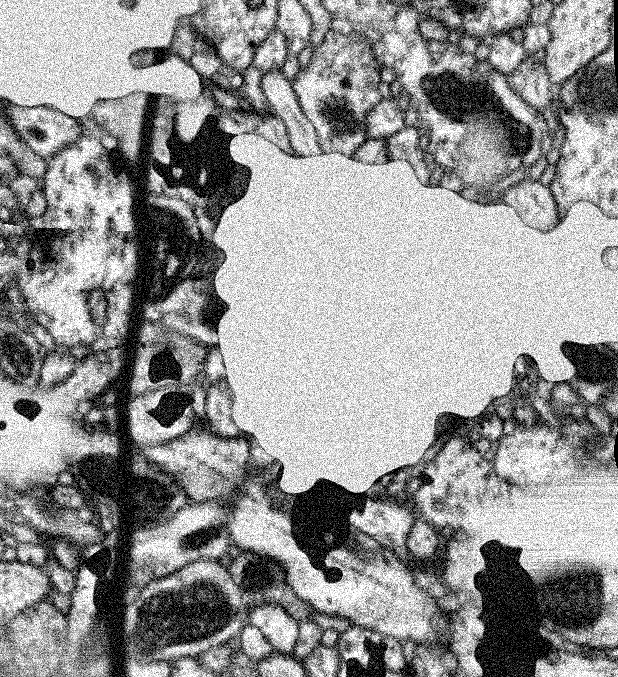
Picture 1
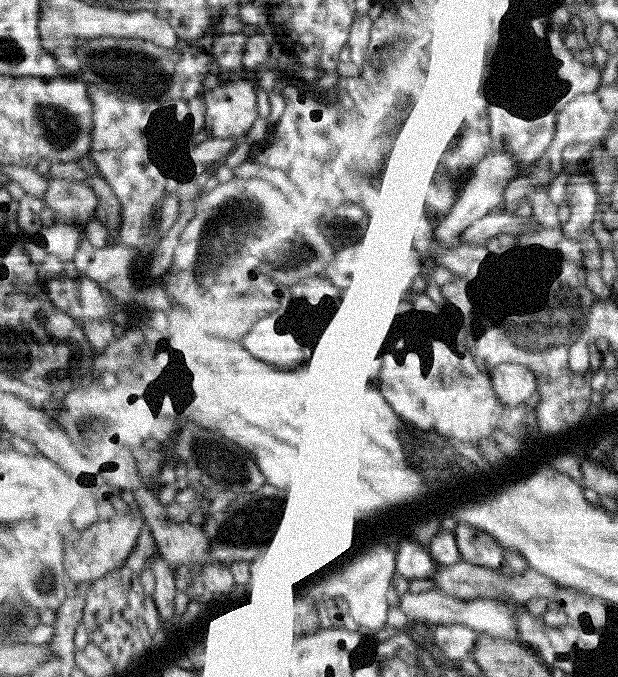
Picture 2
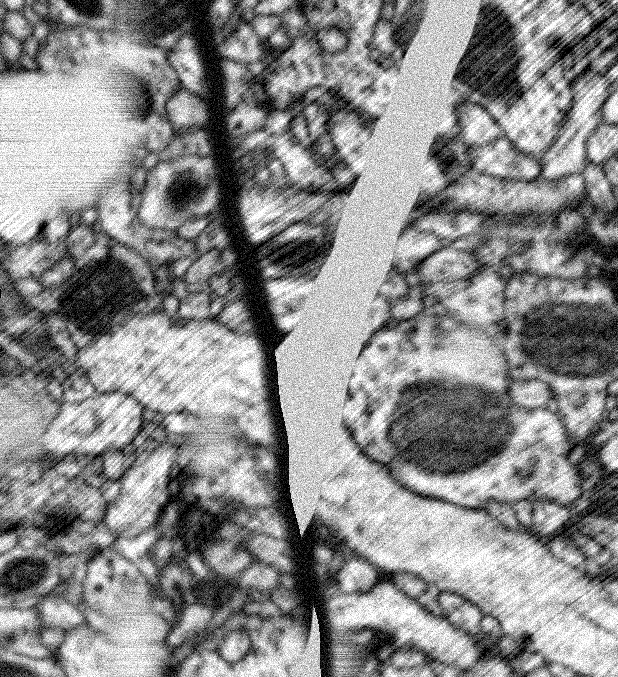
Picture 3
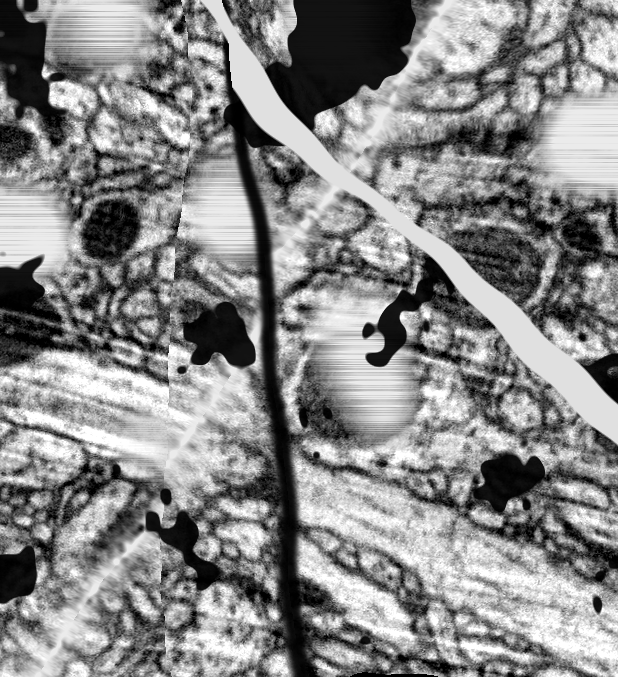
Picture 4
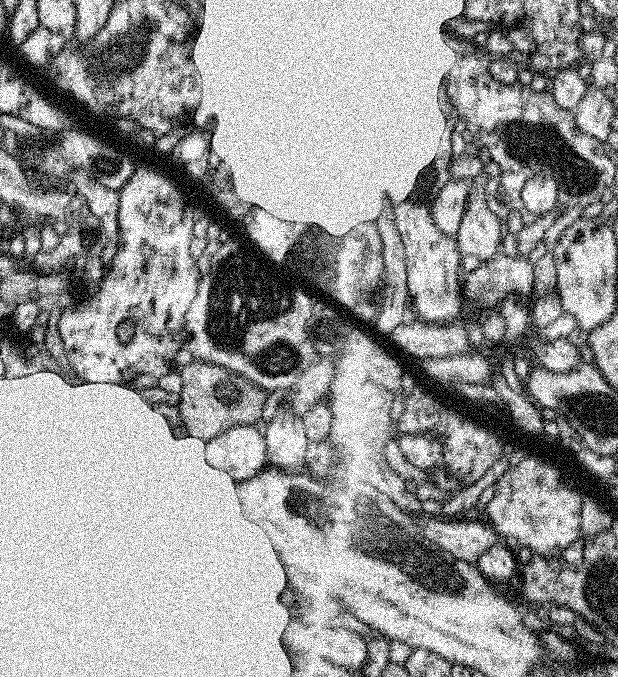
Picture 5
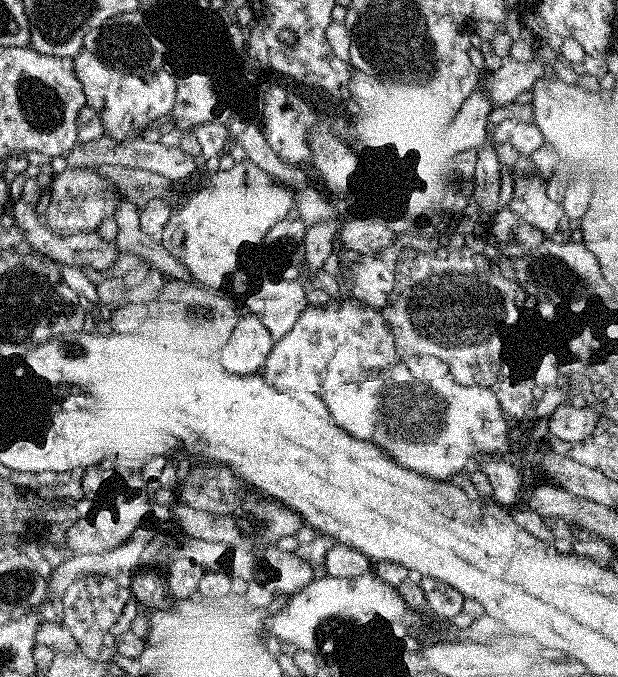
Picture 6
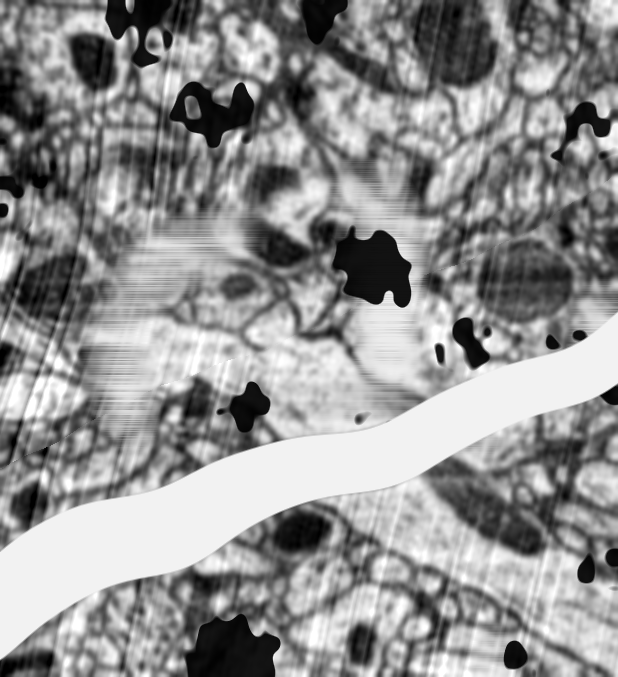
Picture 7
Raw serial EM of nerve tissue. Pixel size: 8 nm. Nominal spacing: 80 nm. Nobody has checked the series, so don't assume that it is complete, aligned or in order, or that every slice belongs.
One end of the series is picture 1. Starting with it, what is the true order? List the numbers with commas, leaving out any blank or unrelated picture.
1, 5, 2, 7, 6, 3, 4

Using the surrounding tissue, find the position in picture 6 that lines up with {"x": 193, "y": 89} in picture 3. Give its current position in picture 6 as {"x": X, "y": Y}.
{"x": 95, "y": 98}

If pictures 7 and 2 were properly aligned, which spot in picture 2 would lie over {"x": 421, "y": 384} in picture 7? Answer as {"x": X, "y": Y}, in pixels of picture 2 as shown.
{"x": 458, "y": 437}

